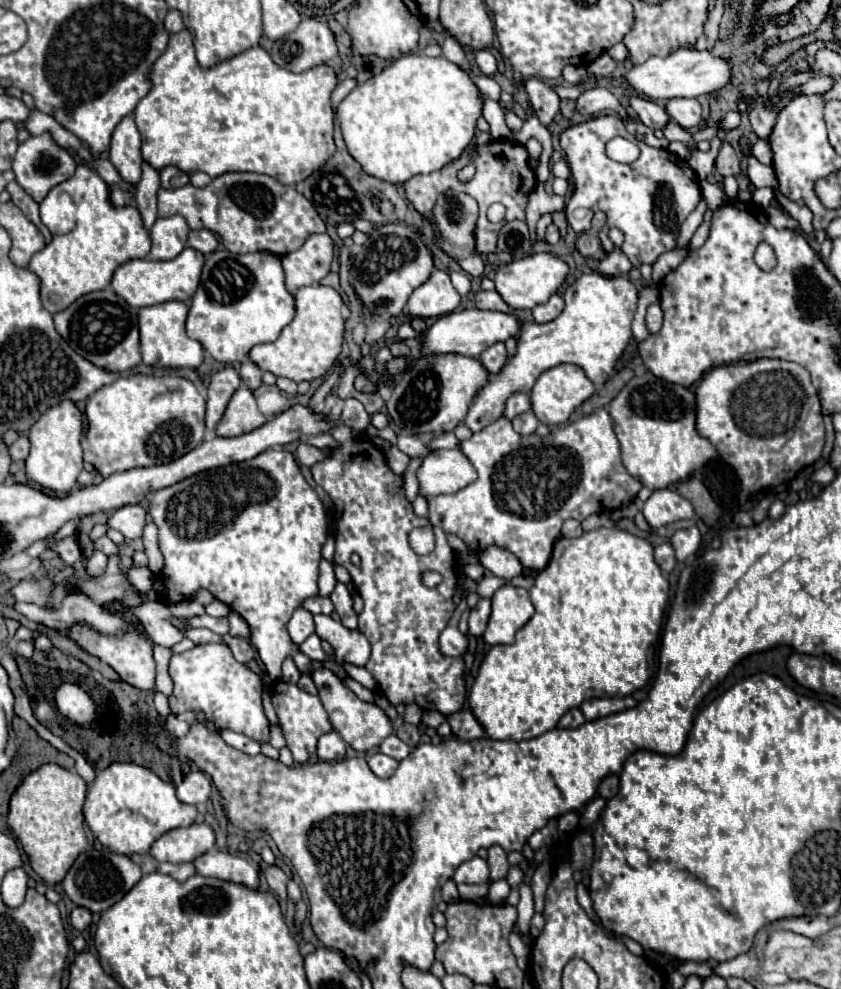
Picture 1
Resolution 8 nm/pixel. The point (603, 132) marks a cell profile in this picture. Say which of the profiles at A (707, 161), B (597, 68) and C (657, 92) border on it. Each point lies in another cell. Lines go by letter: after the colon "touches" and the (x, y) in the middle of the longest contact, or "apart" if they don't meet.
A: touches (693, 171)
B: apart
C: apart

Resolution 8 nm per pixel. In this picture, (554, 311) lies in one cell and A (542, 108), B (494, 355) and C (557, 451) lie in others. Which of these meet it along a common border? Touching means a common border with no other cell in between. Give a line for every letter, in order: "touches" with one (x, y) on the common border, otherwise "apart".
A: apart
B: apart
C: apart

